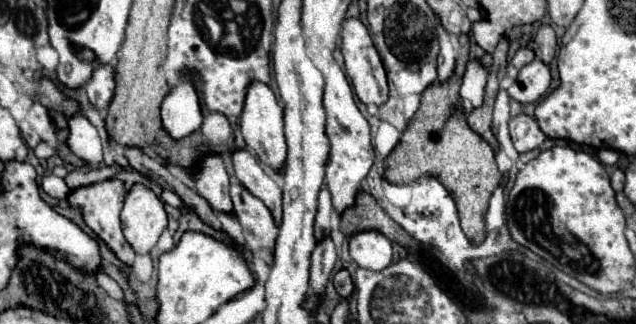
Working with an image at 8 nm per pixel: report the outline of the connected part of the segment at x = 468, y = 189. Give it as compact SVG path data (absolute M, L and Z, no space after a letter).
M461 37L461 53L457 57L457 67L453 77L447 83L429 85L425 93L421 95L421 109L415 113L413 121L407 125L405 133L401 135L399 145L391 151L391 155L385 159L385 179L397 185L411 183L419 179L421 175L431 175L443 185L447 185L447 191L457 203L461 227L467 235L467 239L475 245L485 241L487 227L485 227L485 213L489 199L495 191L495 187L501 183L501 171L495 163L495 153L491 145L479 137L471 127L467 125L463 103L459 97L459 85L465 73L465 65L469 61L469 43L467 37Z

